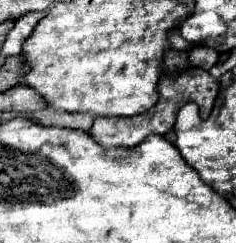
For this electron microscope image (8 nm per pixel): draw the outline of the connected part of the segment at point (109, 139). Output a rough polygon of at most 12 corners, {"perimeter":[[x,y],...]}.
{"perimeter":[[182,71],[158,103],[136,117],[96,117],[90,135],[104,149],[166,135],[188,101],[208,119],[218,81]]}

